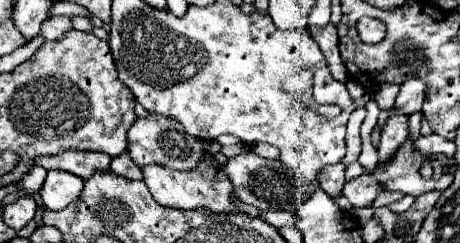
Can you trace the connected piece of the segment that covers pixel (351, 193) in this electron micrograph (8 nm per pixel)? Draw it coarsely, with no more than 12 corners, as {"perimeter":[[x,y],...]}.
{"perimeter":[[371,173],[345,183],[353,207],[371,207],[379,189]]}

